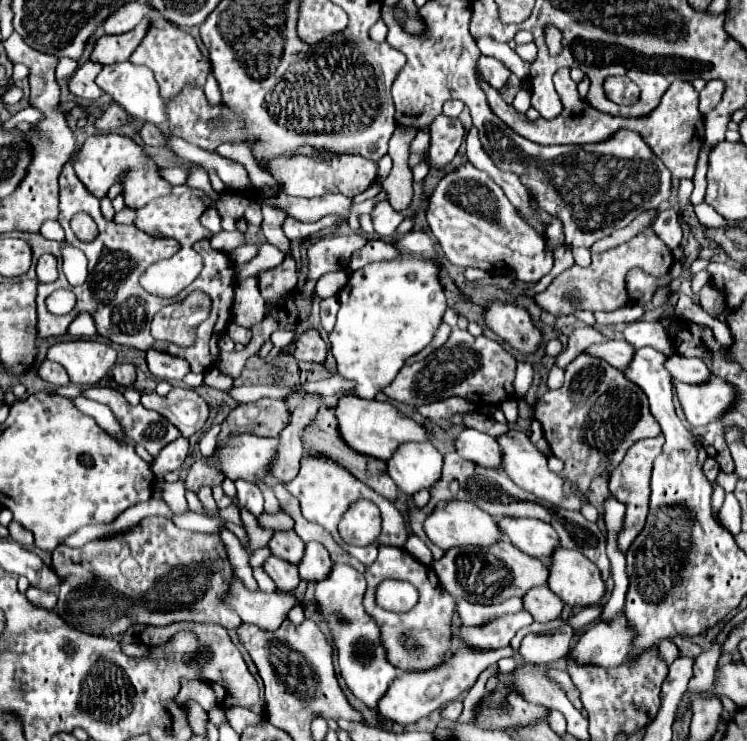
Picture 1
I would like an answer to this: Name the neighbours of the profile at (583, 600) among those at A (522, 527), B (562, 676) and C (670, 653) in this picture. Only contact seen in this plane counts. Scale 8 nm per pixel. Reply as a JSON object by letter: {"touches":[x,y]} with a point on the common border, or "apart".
{"A":{"touches":[553,554]},"B":"apart","C":"apart"}

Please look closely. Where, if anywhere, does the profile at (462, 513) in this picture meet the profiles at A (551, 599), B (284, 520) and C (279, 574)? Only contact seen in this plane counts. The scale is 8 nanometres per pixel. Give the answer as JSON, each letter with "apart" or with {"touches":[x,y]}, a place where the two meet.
{"A":"apart","B":"apart","C":"apart"}

